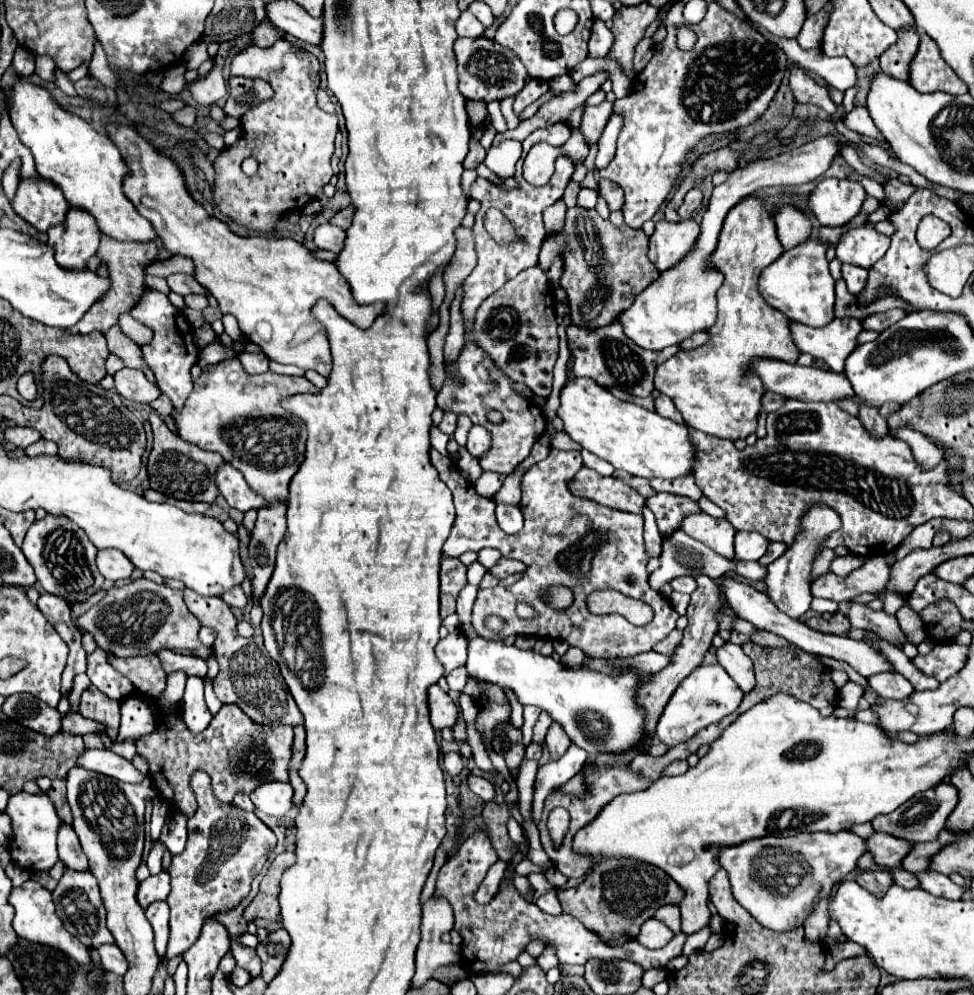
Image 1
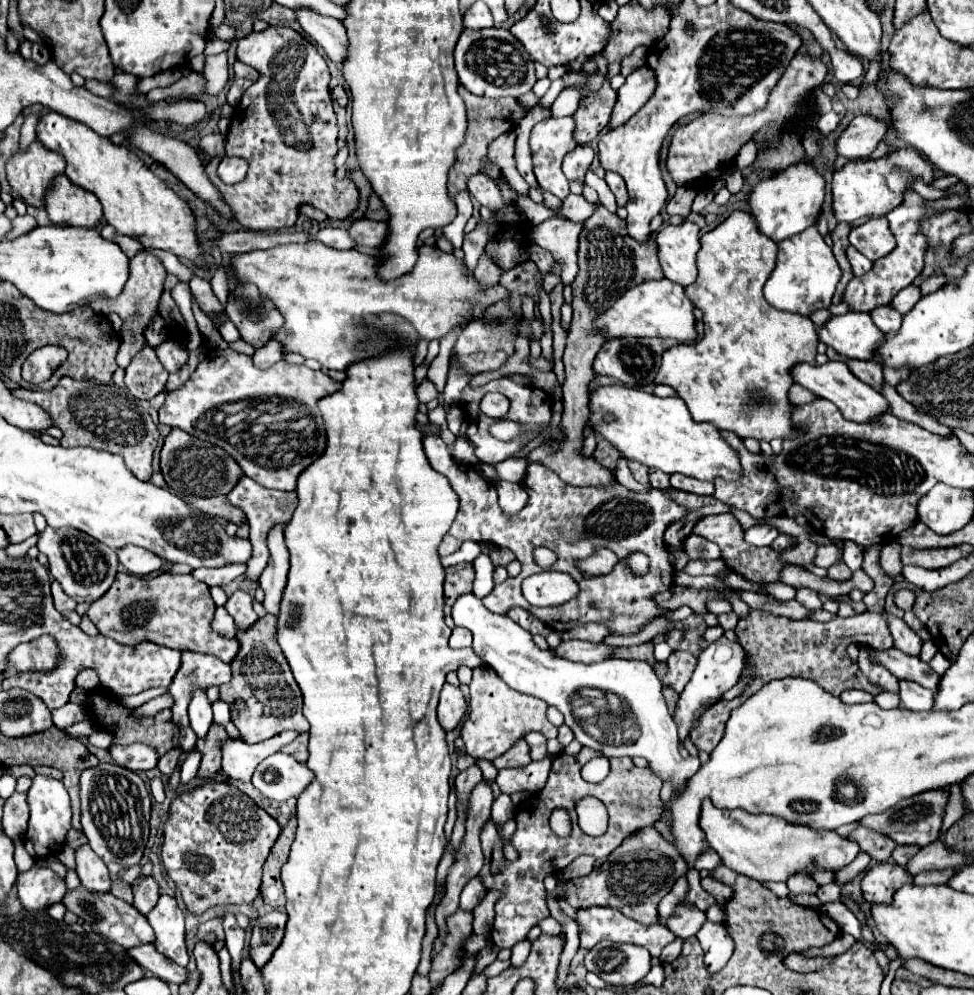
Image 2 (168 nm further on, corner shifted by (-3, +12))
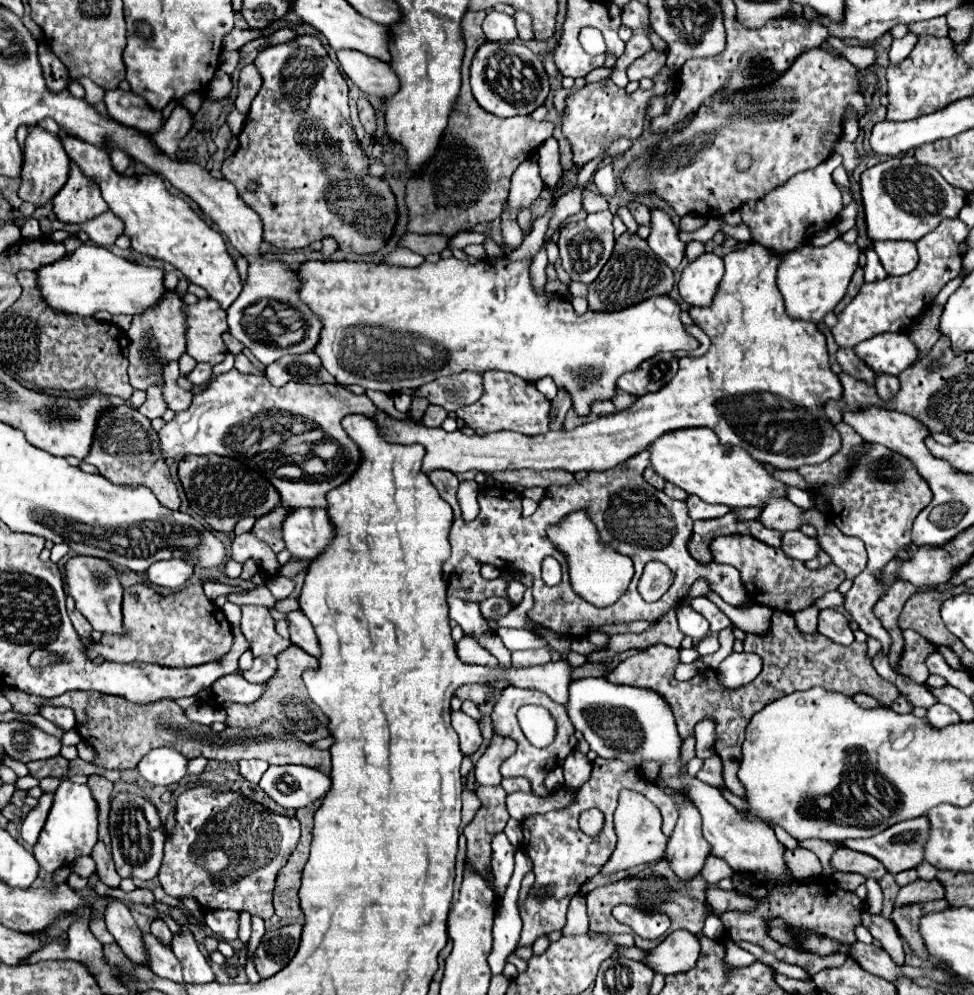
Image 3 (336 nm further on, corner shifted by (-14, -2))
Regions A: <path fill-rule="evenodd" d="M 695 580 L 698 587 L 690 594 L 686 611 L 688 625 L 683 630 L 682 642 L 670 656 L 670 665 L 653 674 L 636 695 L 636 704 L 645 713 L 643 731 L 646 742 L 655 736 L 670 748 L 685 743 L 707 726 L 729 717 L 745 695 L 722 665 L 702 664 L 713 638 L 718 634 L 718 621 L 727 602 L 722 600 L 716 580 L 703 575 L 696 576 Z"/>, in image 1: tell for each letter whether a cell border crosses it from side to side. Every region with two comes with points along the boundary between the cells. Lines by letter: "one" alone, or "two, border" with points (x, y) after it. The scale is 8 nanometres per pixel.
A: two, border (702, 665), (700, 664), (694, 668), (677, 685), (657, 718), (654, 730), (655, 735)

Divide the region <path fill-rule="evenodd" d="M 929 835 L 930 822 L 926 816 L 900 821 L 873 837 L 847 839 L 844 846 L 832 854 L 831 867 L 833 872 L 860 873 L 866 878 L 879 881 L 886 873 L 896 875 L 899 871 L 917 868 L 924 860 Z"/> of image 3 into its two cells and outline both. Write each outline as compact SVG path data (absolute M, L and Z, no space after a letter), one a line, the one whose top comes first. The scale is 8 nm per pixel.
M920 816L914 819L900 821L881 833L873 835L873 837L847 839L847 841L844 842L844 846L876 857L888 872L896 875L899 871L917 868L918 865L922 863L925 857L925 848L929 835L930 822L928 821L928 817Z
M846 846L839 847L830 858L833 872L854 872L860 873L866 878L882 879L889 873L884 865L872 857L872 855L864 854L861 851L849 849Z

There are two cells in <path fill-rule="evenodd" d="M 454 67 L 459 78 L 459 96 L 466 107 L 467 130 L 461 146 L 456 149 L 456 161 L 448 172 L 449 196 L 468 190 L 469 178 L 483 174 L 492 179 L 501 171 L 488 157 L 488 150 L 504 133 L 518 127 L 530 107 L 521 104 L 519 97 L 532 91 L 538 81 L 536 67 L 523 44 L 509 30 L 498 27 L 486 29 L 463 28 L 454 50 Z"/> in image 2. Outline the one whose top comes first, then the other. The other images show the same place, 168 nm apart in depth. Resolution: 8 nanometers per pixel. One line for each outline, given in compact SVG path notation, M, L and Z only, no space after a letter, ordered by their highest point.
M494 26L478 30L463 28L454 50L454 67L460 86L480 97L519 98L532 91L538 81L535 64L523 44L509 30Z
M463 86L458 87L458 93L466 107L467 130L463 143L456 149L456 161L448 172L448 191L451 198L461 191L468 190L469 178L477 174L486 175L491 180L500 176L499 167L494 165L488 157L490 145L496 142L500 136L504 136L504 133L514 131L518 127L518 122L521 122L522 117L525 117L525 114L530 110L530 107L521 104L519 98L480 97L467 91Z

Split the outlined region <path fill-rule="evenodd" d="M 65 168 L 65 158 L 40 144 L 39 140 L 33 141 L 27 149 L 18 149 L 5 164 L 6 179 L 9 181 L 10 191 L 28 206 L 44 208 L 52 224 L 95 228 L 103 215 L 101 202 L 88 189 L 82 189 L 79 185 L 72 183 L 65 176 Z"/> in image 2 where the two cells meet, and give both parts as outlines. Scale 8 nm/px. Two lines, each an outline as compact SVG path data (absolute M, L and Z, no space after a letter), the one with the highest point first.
M39 140L33 141L27 149L18 149L5 164L6 179L9 181L10 191L28 206L34 206L34 208L44 208L44 197L47 195L48 188L52 186L56 176L64 173L65 168L65 158L40 144Z
M60 173L44 197L44 211L57 226L78 226L92 229L103 215L102 205L95 194L75 185Z

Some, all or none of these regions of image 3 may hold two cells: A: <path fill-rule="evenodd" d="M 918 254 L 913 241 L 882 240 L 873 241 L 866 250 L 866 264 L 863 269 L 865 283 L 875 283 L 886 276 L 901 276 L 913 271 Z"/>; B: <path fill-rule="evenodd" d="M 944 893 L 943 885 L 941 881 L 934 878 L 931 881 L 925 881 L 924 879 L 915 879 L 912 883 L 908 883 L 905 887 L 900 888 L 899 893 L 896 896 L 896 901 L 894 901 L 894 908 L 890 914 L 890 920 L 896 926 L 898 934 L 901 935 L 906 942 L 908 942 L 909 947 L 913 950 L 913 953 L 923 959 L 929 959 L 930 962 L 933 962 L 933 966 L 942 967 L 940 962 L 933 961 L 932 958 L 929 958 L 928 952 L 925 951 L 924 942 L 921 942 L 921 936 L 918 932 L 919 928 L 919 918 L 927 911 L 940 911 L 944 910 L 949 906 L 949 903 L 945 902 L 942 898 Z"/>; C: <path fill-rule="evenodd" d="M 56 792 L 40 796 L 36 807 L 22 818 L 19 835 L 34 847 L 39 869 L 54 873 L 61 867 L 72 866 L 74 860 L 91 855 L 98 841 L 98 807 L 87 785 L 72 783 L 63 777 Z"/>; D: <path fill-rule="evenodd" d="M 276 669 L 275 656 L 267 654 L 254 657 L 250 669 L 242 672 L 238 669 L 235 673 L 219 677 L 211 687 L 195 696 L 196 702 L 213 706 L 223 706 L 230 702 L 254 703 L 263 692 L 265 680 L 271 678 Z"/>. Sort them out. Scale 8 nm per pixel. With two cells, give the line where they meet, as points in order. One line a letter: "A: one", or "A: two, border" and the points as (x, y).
A: two, border (872, 247), (882, 270), (887, 275)
B: two, border (941, 898), (917, 902), (894, 905)
C: two, border (53, 793), (49, 811), (39, 837), (33, 846)
D: two, border (237, 672), (250, 682), (262, 684)

